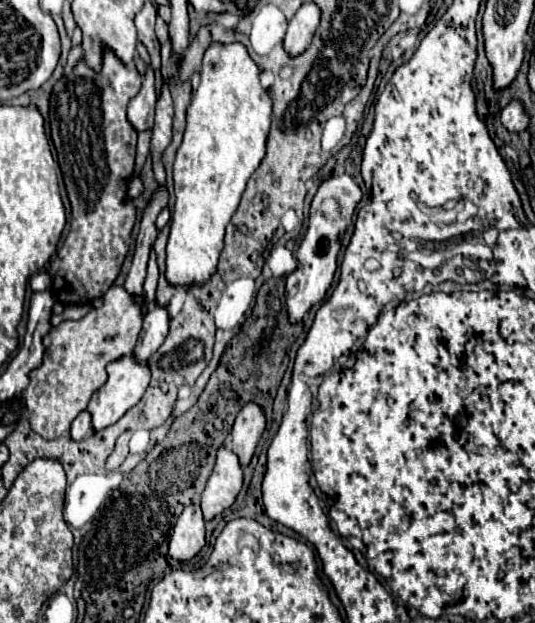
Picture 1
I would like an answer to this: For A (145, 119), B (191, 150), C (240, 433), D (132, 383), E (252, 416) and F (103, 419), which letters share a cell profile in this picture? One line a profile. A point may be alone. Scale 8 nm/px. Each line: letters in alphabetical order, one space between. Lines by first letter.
A
B
C E
D F

